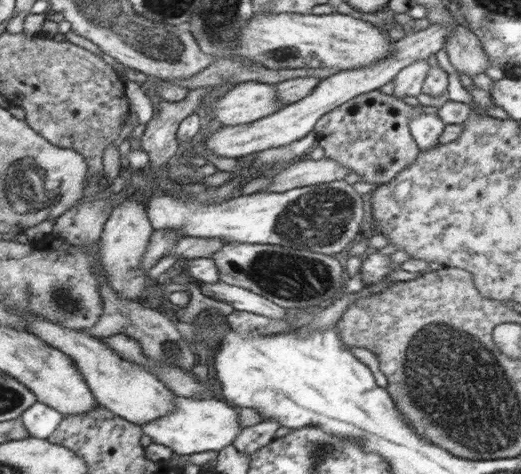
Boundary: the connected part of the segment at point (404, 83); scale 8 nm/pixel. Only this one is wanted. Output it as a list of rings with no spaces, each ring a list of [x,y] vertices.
[[[418,59],[401,68],[391,80],[394,85],[391,95],[404,100],[414,99],[421,92],[421,85],[433,64],[433,60]]]

